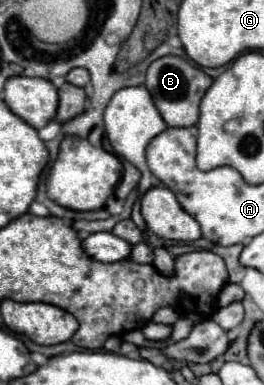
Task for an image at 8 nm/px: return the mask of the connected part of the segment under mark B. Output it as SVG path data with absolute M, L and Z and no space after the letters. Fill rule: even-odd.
M167 55L167 57L161 57L149 65L145 87L149 89L155 107L159 109L163 121L169 127L191 127L199 119L199 101L201 101L209 81L211 79L207 79L201 73L201 69L195 67L193 63L189 63L181 57Z

